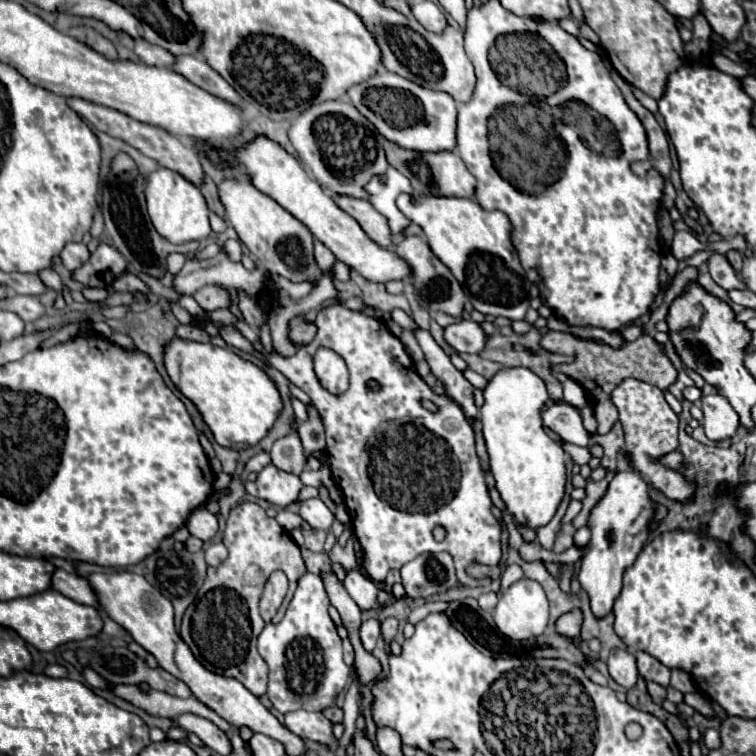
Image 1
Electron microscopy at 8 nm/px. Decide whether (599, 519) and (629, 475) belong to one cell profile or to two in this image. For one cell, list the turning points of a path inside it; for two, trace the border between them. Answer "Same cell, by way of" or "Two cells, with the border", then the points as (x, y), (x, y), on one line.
Same cell, by way of (620, 501)

